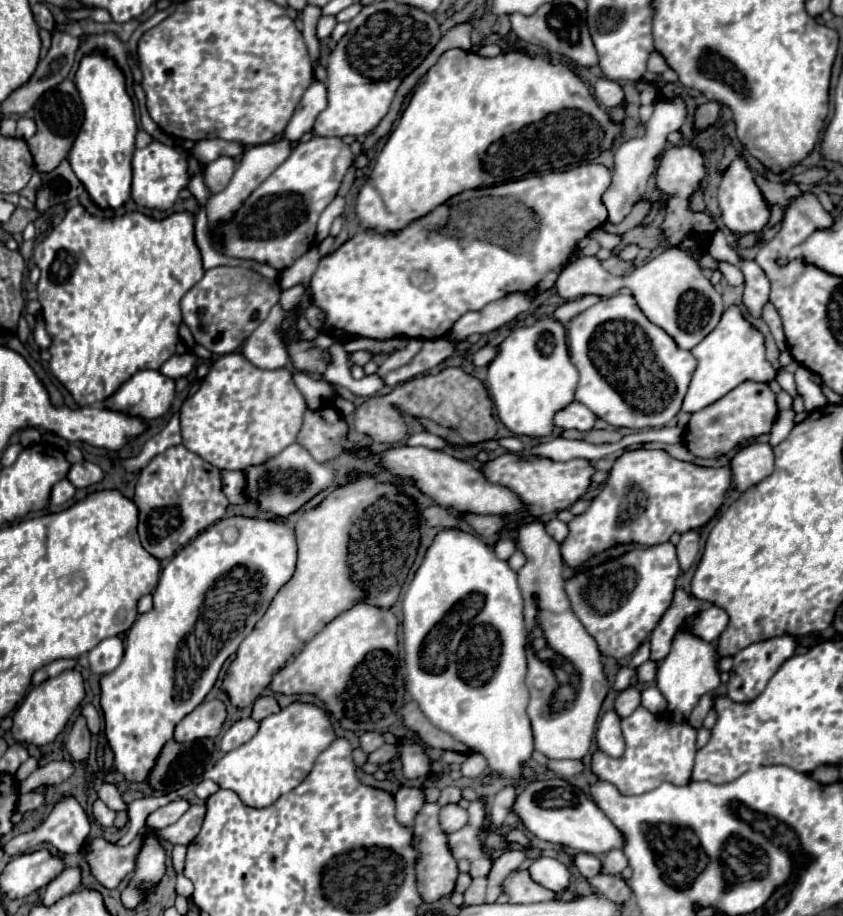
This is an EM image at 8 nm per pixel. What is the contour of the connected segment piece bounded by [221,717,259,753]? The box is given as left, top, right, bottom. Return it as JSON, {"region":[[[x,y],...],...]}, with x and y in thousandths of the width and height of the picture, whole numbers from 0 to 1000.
{"region":[[[298,783],[293,785],[284,785],[281,789],[274,791],[274,796],[267,798],[265,807],[262,807],[262,820],[274,820],[288,811],[293,811],[302,800],[307,798],[307,789]]]}

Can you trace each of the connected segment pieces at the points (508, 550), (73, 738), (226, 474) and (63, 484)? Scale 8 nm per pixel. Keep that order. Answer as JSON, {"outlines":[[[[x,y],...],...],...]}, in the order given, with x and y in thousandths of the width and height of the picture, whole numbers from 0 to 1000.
{"outlines":[[[[592,588],[585,599],[592,610],[604,610],[611,602],[611,588]]],[[[94,781],[84,794],[84,800],[79,805],[79,811],[77,811],[82,824],[87,826],[87,831],[101,831],[103,824],[106,824],[106,818],[108,818],[108,800],[101,791],[101,783]]],[[[262,514],[262,529],[265,538],[272,545],[272,549],[291,549],[293,543],[288,538],[291,534],[291,521],[286,514]]],[[[75,523],[75,525],[70,525],[63,532],[63,536],[60,536],[60,549],[63,551],[72,551],[72,549],[82,547],[87,540],[89,540],[89,532],[79,523]]]]}

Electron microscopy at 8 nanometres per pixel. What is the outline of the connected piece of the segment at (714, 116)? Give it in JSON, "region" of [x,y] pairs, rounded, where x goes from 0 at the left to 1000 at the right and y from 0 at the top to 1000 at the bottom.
{"region":[[[843,110],[834,117],[827,119],[827,126],[824,126],[824,139],[827,141],[834,141],[839,136],[848,136],[855,128],[855,115],[851,110]]]}

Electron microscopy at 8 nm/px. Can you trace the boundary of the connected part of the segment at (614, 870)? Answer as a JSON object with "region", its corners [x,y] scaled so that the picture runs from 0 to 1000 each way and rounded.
{"region":[[[727,927],[727,929],[720,931],[720,936],[715,940],[715,953],[734,955],[744,944],[746,944],[746,940],[741,938],[741,931],[734,929],[734,927]]]}

